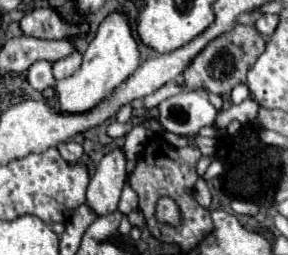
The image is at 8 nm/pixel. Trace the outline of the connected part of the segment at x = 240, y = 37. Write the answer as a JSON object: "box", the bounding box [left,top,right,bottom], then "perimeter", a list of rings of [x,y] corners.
{"box":[182,25,266,97],"perimeter":[[[234,25],[228,33],[218,35],[216,39],[212,39],[186,67],[186,71],[182,73],[182,87],[192,89],[192,91],[200,91],[200,89],[208,89],[214,95],[226,97],[230,95],[232,87],[242,83],[246,79],[246,71],[256,63],[256,59],[260,57],[260,53],[264,51],[266,41],[264,37],[254,29],[254,27],[246,27],[246,25]]]}

